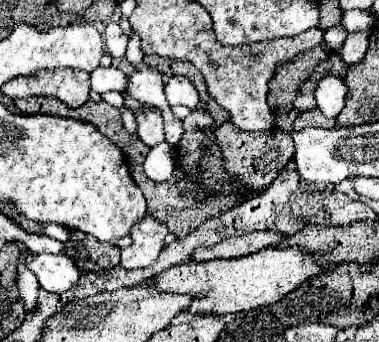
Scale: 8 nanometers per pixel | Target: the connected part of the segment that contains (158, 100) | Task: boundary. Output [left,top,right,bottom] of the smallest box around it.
[128,70,166,106]

